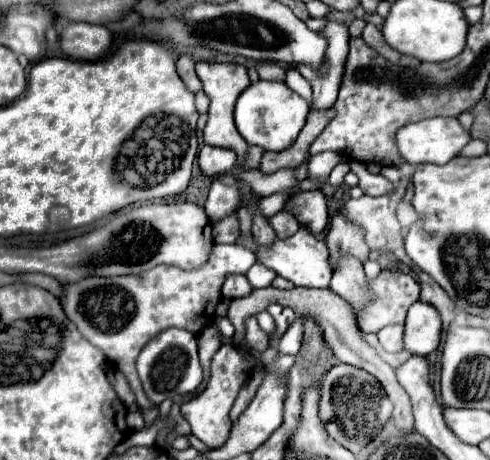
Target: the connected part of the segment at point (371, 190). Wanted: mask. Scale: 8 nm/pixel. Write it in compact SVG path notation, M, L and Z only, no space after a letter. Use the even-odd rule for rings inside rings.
M348 160L348 164L350 164L350 170L360 178L358 186L362 188L364 194L368 194L368 196L384 196L384 194L394 192L394 184L390 180L386 180L382 174L370 174L366 170L366 164L362 164L358 160Z

